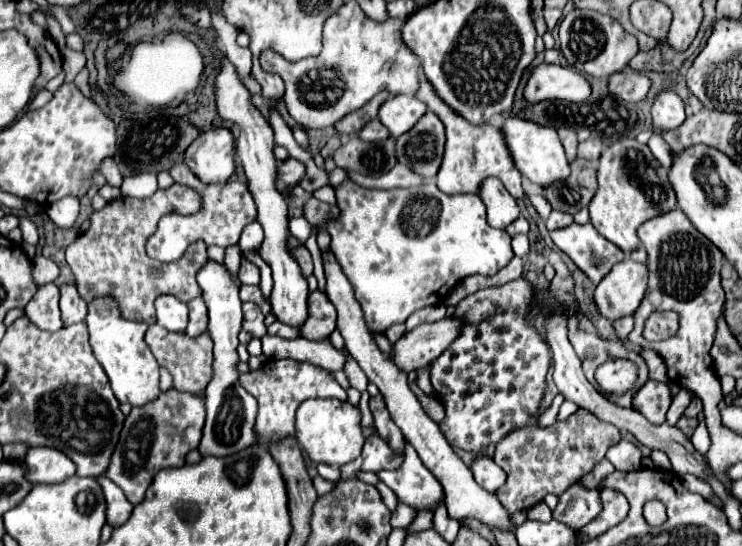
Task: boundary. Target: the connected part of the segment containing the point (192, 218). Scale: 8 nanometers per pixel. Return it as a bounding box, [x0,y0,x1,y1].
[146,164,257,262]

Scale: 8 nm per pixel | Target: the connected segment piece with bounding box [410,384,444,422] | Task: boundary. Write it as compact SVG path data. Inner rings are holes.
M410 384L410 388L412 388L412 390L414 390L414 394L418 396L418 400L420 400L420 404L422 404L422 408L424 408L424 412L426 412L434 422L440 422L440 420L444 418L444 408L442 408L442 404L440 404L436 398L432 398L432 396L424 394L416 384Z

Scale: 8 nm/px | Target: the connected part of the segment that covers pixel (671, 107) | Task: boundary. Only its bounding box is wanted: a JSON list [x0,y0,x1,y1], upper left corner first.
[652,90,686,132]

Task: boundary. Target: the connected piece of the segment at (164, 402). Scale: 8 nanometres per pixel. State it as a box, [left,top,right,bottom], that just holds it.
[104,390,204,506]

